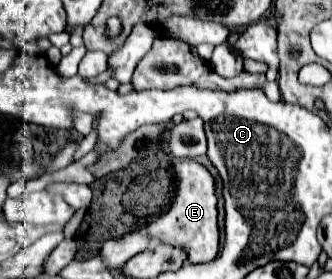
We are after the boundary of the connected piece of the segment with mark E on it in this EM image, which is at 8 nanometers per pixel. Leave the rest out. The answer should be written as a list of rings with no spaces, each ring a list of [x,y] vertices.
[[[180,159],[174,163],[174,199],[166,213],[158,215],[154,221],[146,223],[148,237],[164,245],[180,245],[188,253],[186,263],[208,263],[220,251],[220,231],[218,231],[218,211],[214,195],[214,179],[194,159]]]

